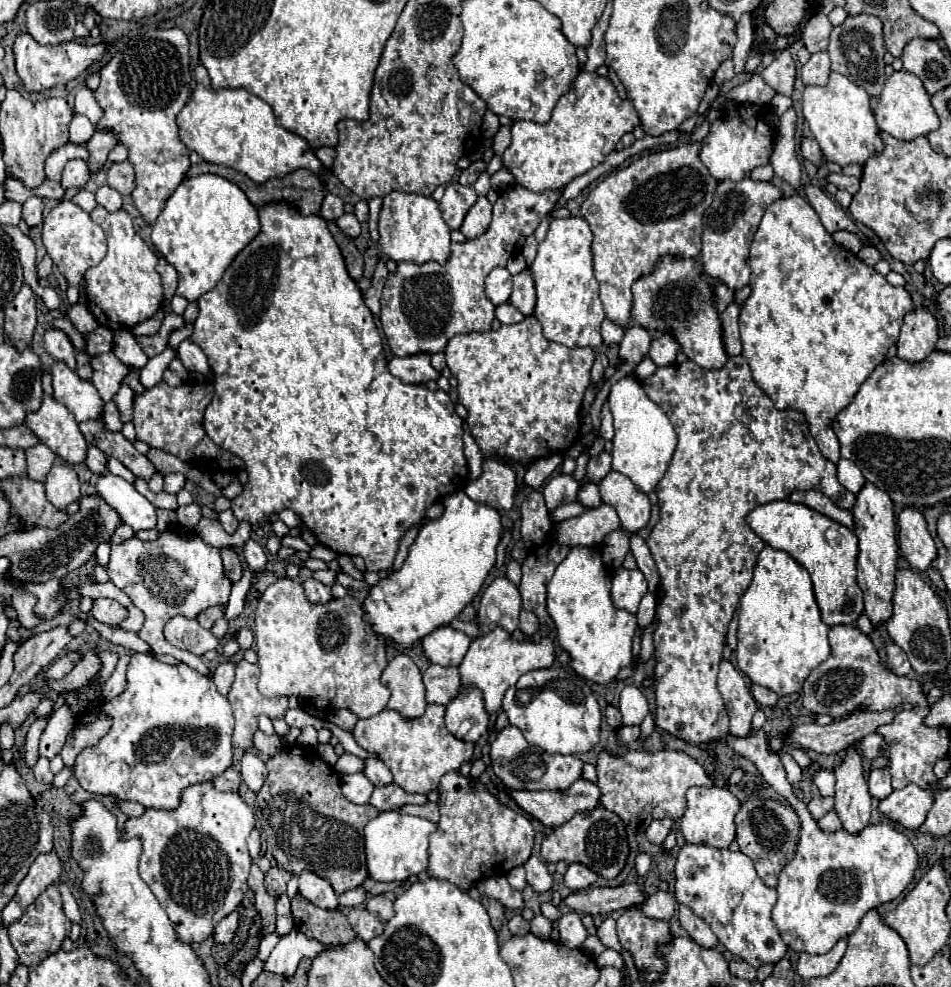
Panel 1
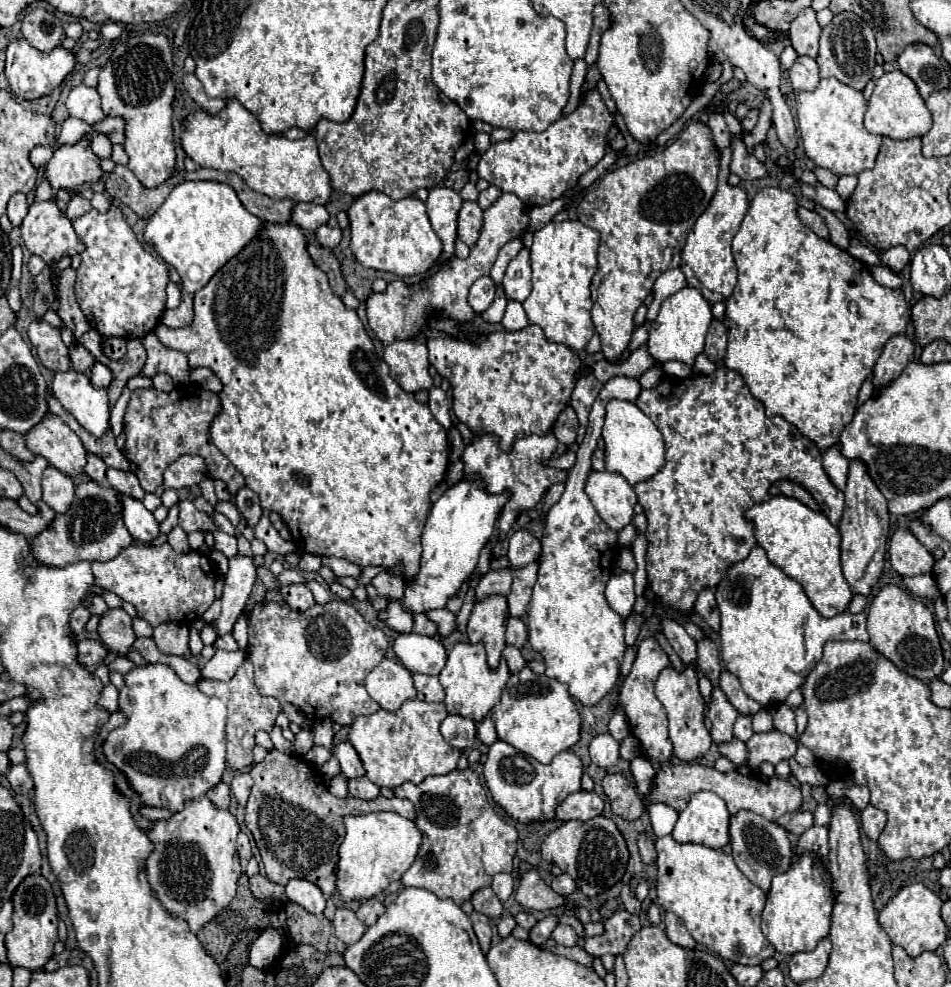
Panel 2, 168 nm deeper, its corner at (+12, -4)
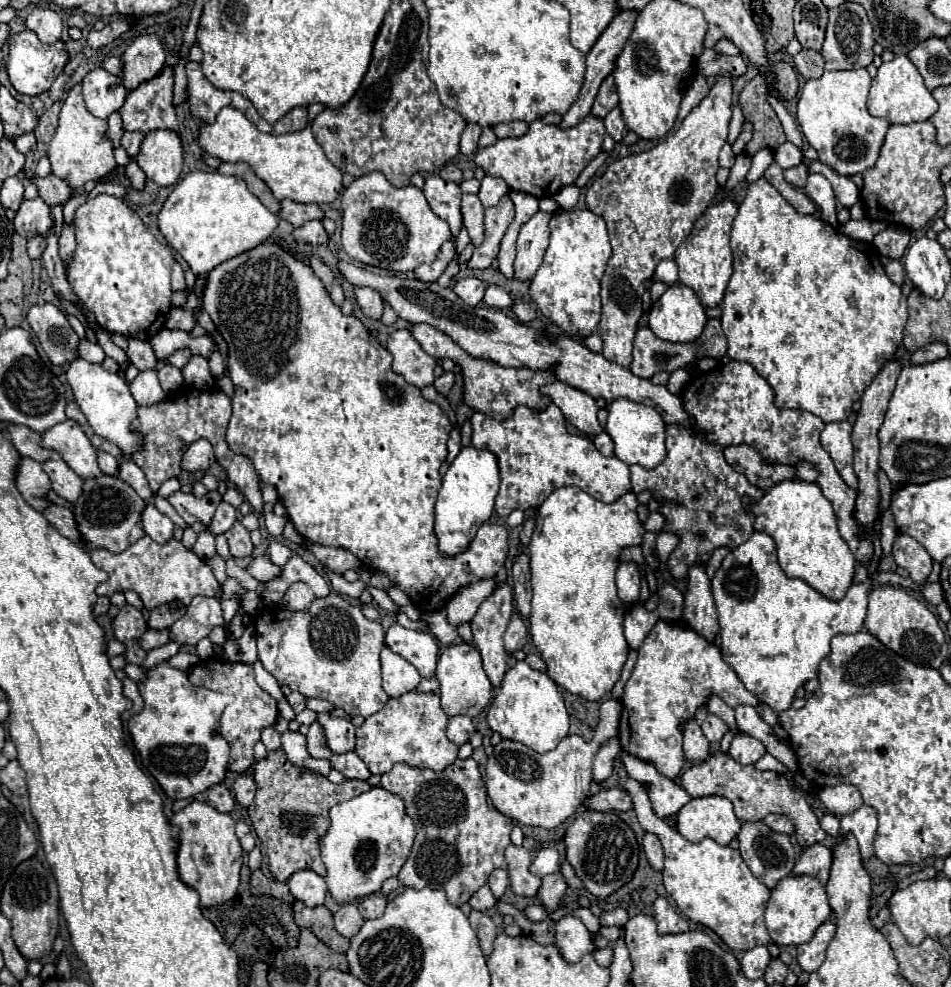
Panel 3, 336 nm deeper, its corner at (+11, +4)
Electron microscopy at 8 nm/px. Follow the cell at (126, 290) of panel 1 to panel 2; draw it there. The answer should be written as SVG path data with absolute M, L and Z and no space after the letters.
M111 205L107 213L91 209L73 221L73 229L85 245L81 253L83 261L77 269L75 295L91 327L103 337L141 339L151 333L165 311L167 265L141 247L133 229L125 223L121 209L115 205Z

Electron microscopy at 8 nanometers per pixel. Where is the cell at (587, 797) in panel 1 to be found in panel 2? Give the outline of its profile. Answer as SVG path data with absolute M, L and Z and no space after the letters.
M579 791L579 793L571 793L559 807L555 813L555 819L561 821L571 821L571 819L593 819L597 815L601 815L605 809L605 801L597 795L597 793L589 793L589 791Z

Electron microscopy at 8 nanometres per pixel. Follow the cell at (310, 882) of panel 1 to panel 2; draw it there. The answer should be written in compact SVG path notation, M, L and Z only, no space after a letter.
M291 879L287 883L285 891L287 891L287 897L293 903L301 905L309 913L323 913L323 909L325 909L325 897L323 897L321 889L315 883L305 881L305 879Z

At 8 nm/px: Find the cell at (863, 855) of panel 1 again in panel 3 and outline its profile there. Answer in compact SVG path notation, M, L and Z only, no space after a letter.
M788 875L772 889L766 905L766 927L776 945L802 945L814 937L814 931L832 915L824 885L812 875Z

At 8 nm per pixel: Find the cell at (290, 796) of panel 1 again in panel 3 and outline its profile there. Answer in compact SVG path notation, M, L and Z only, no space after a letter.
M282 749L268 751L268 755L254 765L254 781L258 785L254 803L248 807L252 827L268 855L270 873L276 881L286 881L294 871L310 869L326 877L326 867L320 859L318 839L326 835L330 827L328 811L330 807L358 797L370 791L368 781L348 779L340 785L328 781L328 777L318 775L306 767L296 767L286 759Z

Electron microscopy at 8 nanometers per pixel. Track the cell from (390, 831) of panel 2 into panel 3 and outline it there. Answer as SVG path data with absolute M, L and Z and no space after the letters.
M382 787L338 803L330 809L330 829L320 841L322 861L326 865L328 891L338 903L348 903L380 891L382 883L398 875L414 845L416 827L406 815L402 799Z

